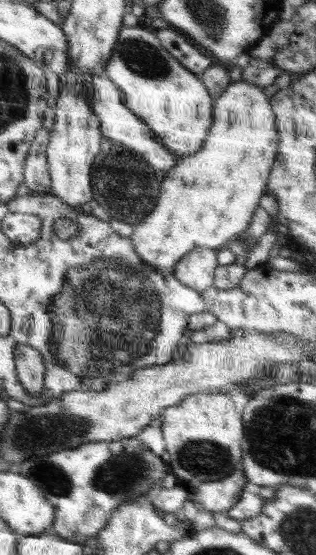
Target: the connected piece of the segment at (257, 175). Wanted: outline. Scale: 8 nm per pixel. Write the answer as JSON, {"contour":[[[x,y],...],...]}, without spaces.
{"contour":[[[238,80],[238,82],[231,82],[222,92],[221,96],[218,96],[213,101],[213,121],[204,144],[198,152],[191,155],[179,157],[178,162],[174,168],[171,168],[164,180],[161,182],[159,199],[157,205],[152,209],[152,212],[142,222],[134,225],[133,233],[130,236],[135,246],[135,251],[145,260],[144,264],[148,264],[150,268],[154,269],[154,272],[158,274],[175,274],[176,264],[178,260],[184,258],[192,249],[196,247],[204,247],[207,249],[223,248],[226,243],[234,243],[236,236],[240,233],[244,233],[248,228],[255,210],[259,207],[259,202],[262,196],[265,195],[267,190],[267,182],[271,173],[273,162],[277,159],[277,150],[279,145],[279,136],[277,133],[277,126],[275,123],[275,114],[270,104],[270,98],[264,93],[264,88],[258,87],[246,80]]]}

